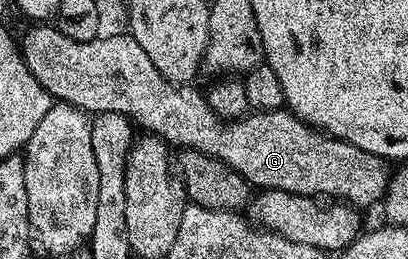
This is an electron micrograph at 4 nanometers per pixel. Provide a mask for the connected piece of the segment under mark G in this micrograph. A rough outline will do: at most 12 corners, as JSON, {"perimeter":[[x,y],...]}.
{"perimeter":[[128,32],[19,37],[54,102],[122,113],[261,191],[378,204],[376,157],[288,108],[223,121]]}

